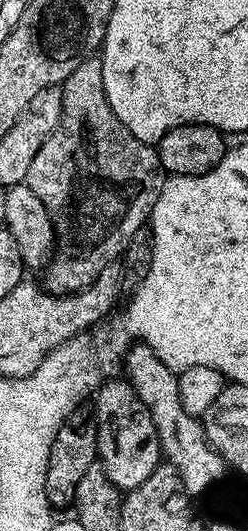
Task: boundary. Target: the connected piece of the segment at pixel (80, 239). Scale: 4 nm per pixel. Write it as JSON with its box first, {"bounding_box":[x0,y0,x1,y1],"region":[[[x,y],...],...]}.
{"bounding_box":[25,57,166,294],"region":[[[96,57],[87,58],[81,62],[79,68],[75,68],[75,72],[71,72],[71,76],[67,76],[67,80],[61,83],[59,89],[63,100],[61,119],[55,128],[55,132],[51,132],[51,136],[47,136],[43,148],[39,148],[39,152],[35,152],[35,160],[31,160],[31,168],[27,172],[25,182],[28,183],[32,192],[39,196],[44,207],[47,208],[47,212],[50,213],[51,224],[54,226],[56,234],[55,249],[43,270],[43,274],[45,274],[44,289],[52,294],[67,294],[69,291],[82,290],[85,286],[91,285],[99,272],[107,267],[107,264],[116,262],[122,257],[135,232],[138,232],[141,226],[150,221],[155,204],[159,200],[159,192],[165,183],[166,175],[161,169],[161,157],[157,154],[156,145],[139,140],[127,129],[123,120],[119,120],[119,116],[115,116],[115,112],[107,100],[107,92],[103,88],[103,68]]]}

